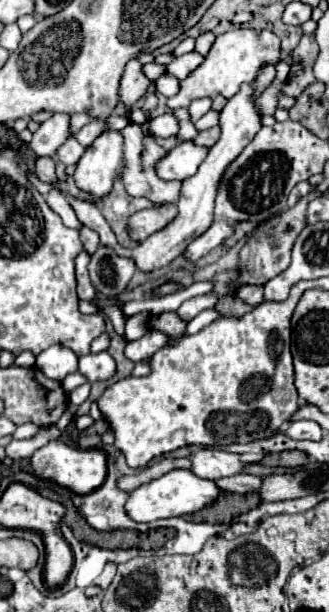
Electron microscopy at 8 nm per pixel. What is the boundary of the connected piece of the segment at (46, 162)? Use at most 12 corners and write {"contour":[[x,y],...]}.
{"contour":[[37,158],[35,174],[59,190],[55,160]]}

